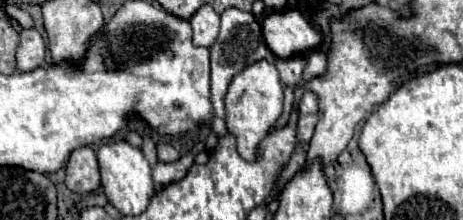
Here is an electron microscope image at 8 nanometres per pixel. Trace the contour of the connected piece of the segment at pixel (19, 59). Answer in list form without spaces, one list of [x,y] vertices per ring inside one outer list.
[[[22,29],[20,31],[20,45],[16,49],[16,67],[18,71],[34,71],[44,63],[46,45],[42,35],[36,29]]]

